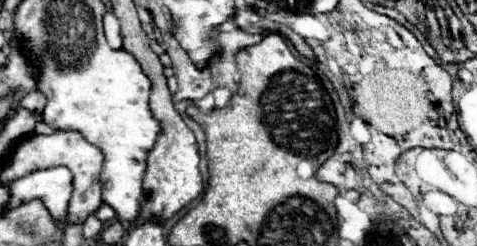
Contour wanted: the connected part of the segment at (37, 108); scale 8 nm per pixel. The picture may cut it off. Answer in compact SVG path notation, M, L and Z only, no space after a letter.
M34 90L34 92L30 92L30 94L26 94L26 96L22 98L20 106L24 106L26 110L30 110L30 112L34 112L34 114L42 114L42 110L44 110L44 106L46 106L46 96L44 96L42 92Z

